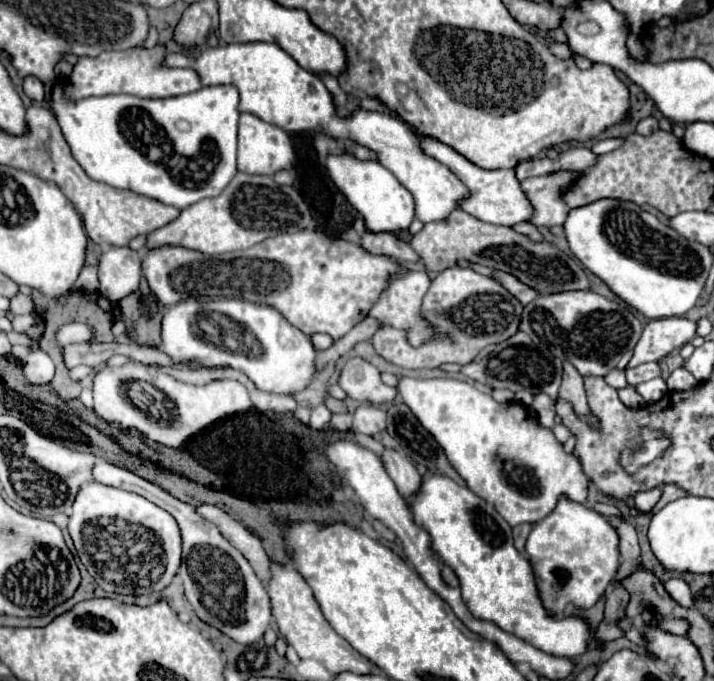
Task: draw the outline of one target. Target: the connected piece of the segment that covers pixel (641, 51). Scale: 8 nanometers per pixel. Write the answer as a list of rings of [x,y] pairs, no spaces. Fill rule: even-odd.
[[[631,35],[631,37],[627,39],[627,49],[629,49],[629,53],[631,53],[637,61],[645,61],[645,47],[641,45],[641,41],[639,41],[635,35]]]

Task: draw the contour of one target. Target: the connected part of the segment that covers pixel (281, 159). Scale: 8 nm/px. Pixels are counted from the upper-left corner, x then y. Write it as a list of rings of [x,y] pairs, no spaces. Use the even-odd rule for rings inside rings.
[[[241,113],[239,117],[239,149],[237,149],[237,169],[249,175],[275,175],[277,171],[289,171],[297,167],[297,155],[291,137],[253,113]]]

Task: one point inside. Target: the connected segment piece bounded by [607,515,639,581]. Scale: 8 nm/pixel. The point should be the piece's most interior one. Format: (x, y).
(628, 544)

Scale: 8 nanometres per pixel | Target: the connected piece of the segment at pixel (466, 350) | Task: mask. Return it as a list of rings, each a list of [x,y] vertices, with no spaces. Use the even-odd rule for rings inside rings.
[[[453,267],[441,271],[431,281],[431,287],[423,299],[421,313],[431,325],[439,329],[441,337],[415,349],[407,343],[405,331],[383,327],[373,335],[375,351],[389,363],[407,369],[439,367],[443,363],[465,365],[471,363],[483,347],[507,341],[513,333],[517,333],[523,305],[503,285],[497,285],[497,281],[493,281],[491,277],[479,275],[469,267]],[[443,335],[451,335],[451,339]]]

